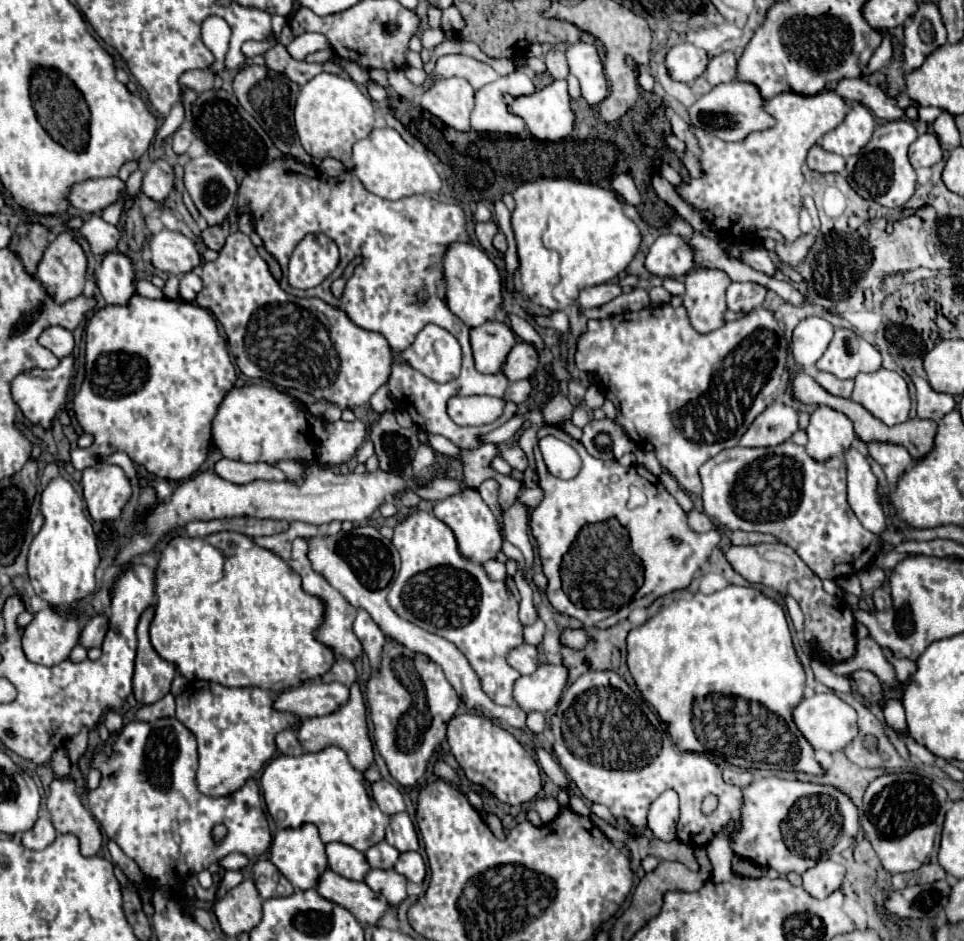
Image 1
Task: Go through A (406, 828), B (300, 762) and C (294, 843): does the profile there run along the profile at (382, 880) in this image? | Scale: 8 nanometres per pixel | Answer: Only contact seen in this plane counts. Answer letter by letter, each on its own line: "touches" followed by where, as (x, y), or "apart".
A: apart
B: apart
C: apart

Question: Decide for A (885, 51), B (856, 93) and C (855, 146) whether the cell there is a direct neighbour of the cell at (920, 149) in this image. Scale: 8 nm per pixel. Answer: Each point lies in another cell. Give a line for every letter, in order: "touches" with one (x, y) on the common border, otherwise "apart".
A: apart
B: apart
C: apart

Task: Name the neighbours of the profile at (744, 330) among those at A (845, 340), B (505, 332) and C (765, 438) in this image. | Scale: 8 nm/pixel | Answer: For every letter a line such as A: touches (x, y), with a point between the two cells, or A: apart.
A: apart
B: apart
C: touches (754, 419)

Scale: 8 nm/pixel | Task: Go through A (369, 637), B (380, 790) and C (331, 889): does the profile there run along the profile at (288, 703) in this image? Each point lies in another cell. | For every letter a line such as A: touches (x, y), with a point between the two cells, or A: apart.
A: apart
B: apart
C: apart

